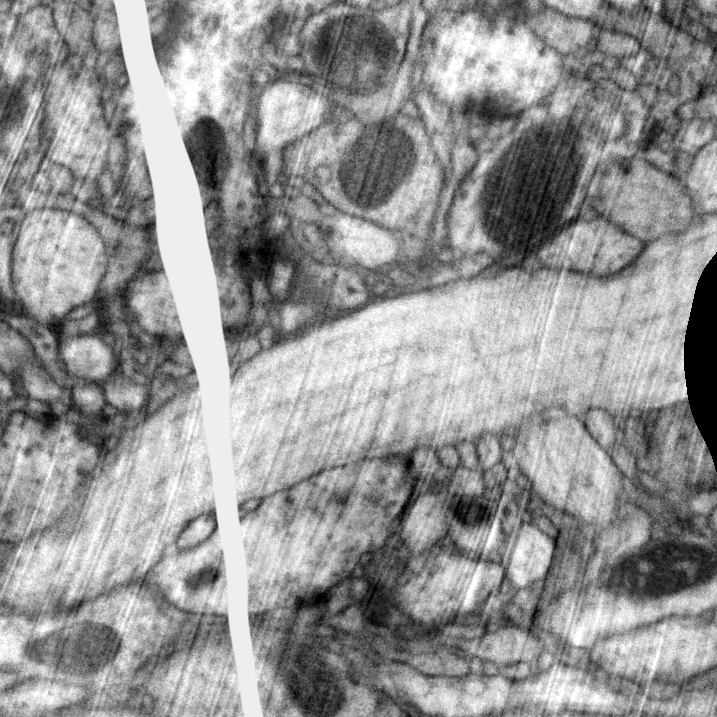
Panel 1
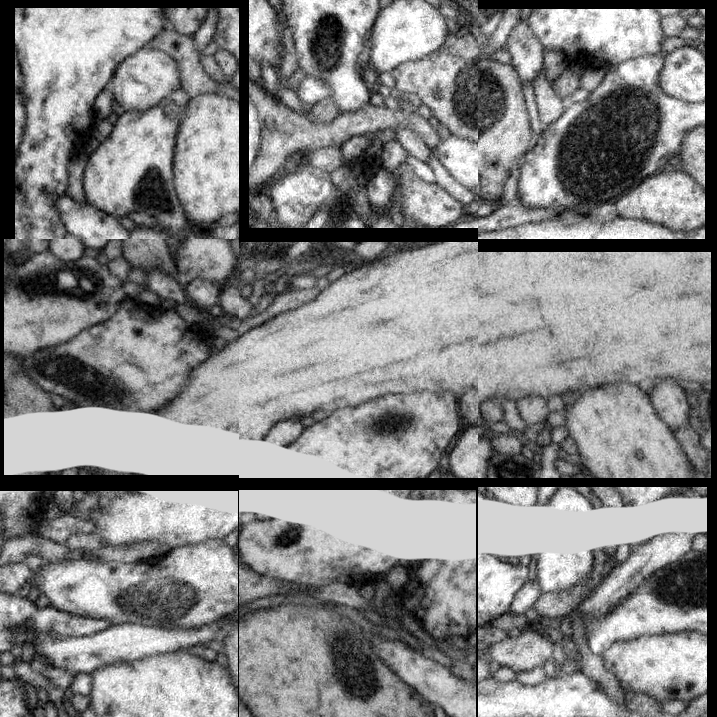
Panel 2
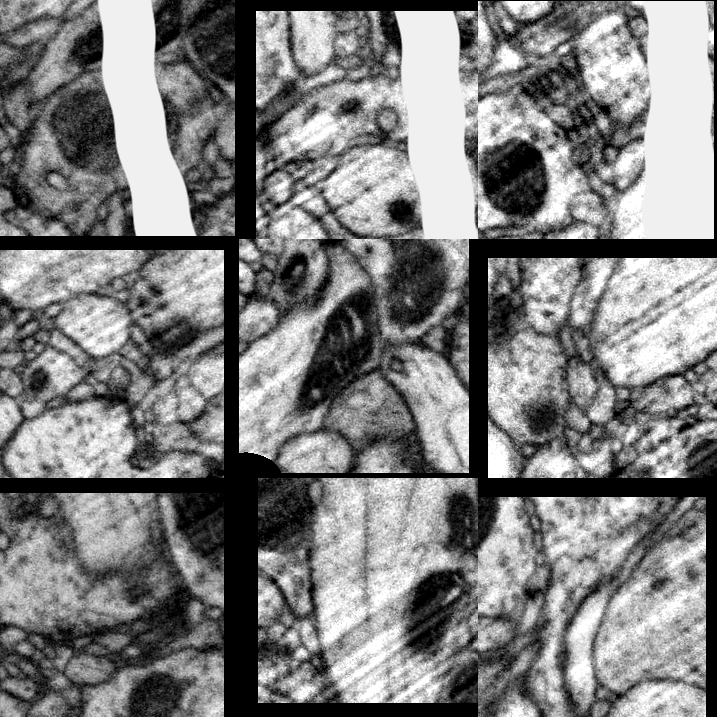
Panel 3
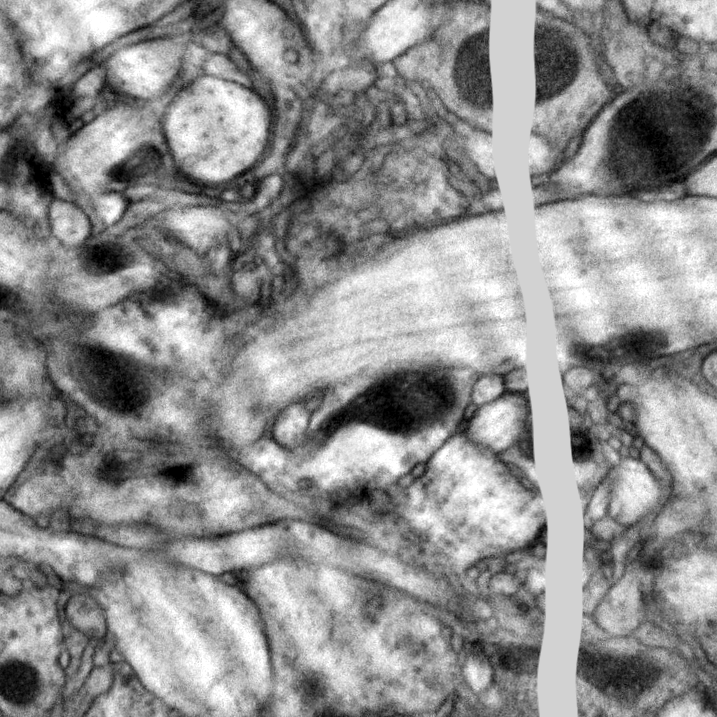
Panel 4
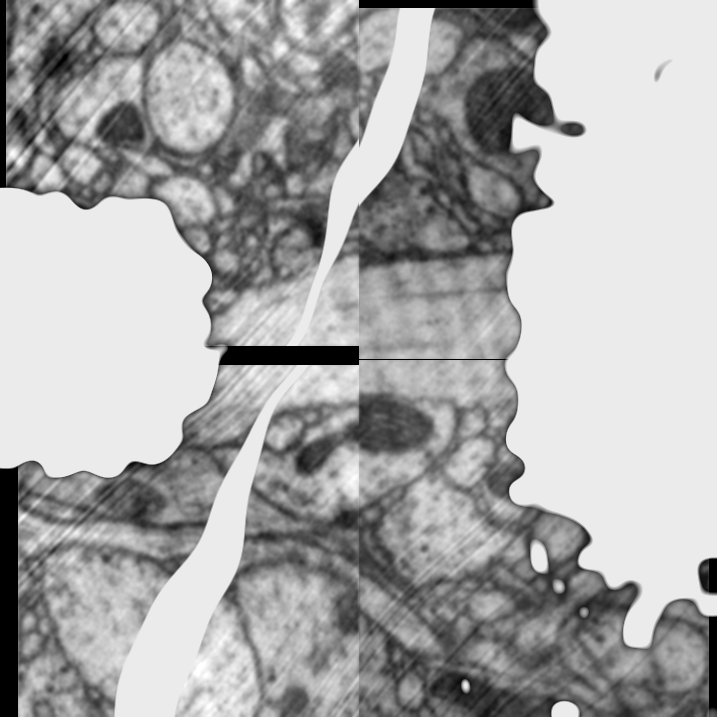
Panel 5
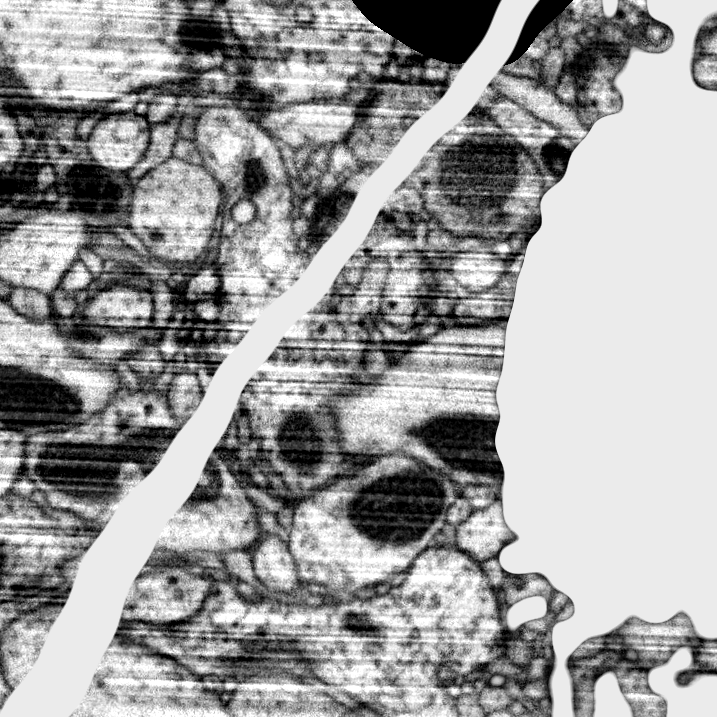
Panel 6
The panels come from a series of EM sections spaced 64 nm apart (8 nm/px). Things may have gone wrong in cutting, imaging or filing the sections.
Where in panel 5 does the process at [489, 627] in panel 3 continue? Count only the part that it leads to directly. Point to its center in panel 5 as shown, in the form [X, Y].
[288, 429]

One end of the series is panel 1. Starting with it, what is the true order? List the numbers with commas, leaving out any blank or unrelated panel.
1, 2, 5, 4, 3, 6

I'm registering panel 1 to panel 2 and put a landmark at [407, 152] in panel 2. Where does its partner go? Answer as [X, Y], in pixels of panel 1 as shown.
[300, 236]

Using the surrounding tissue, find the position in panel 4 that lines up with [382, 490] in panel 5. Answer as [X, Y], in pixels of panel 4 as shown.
[404, 468]

